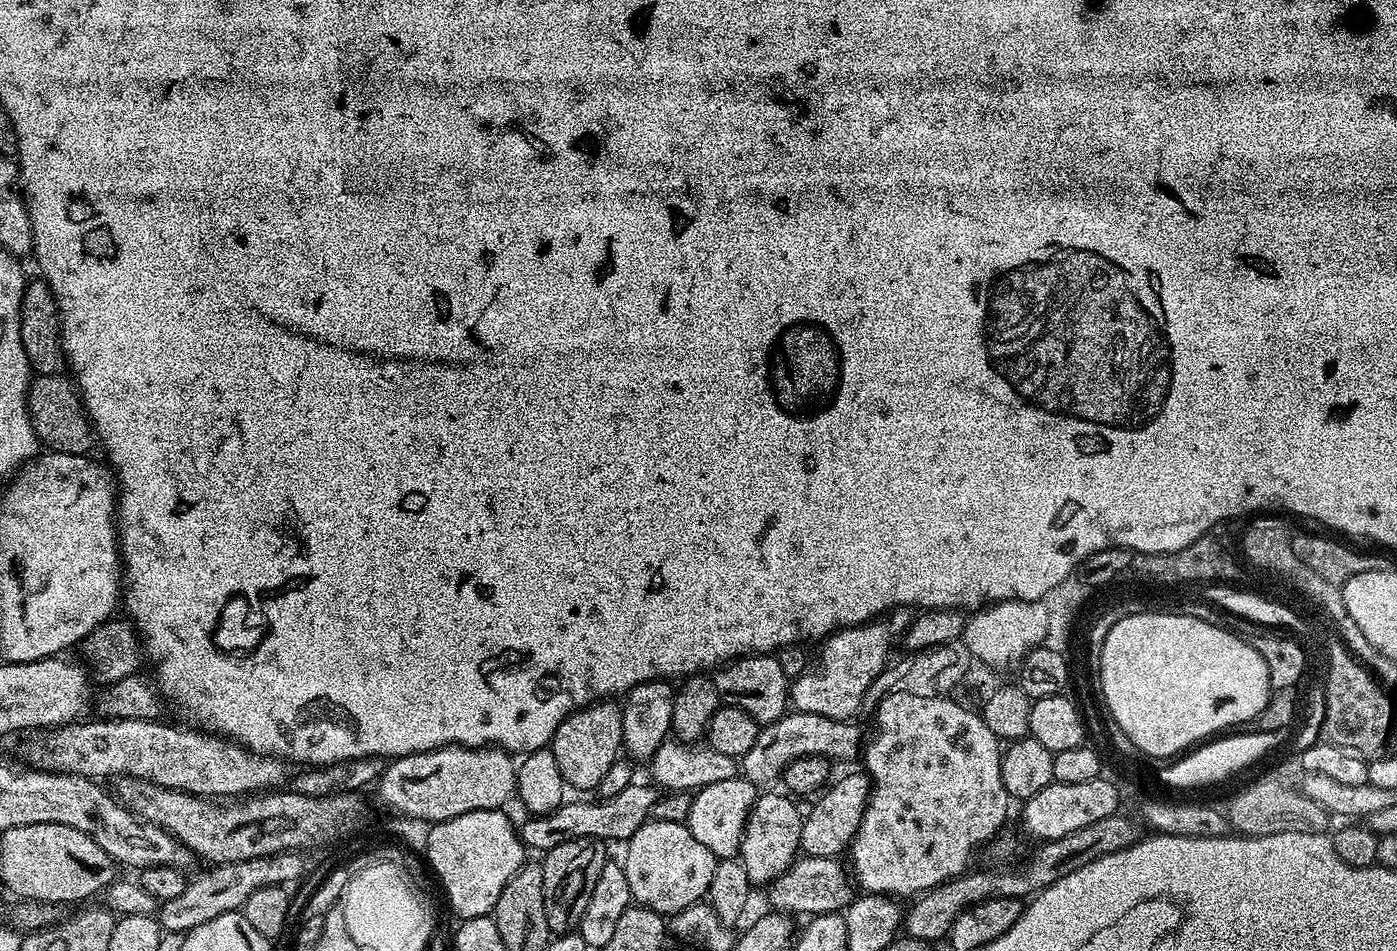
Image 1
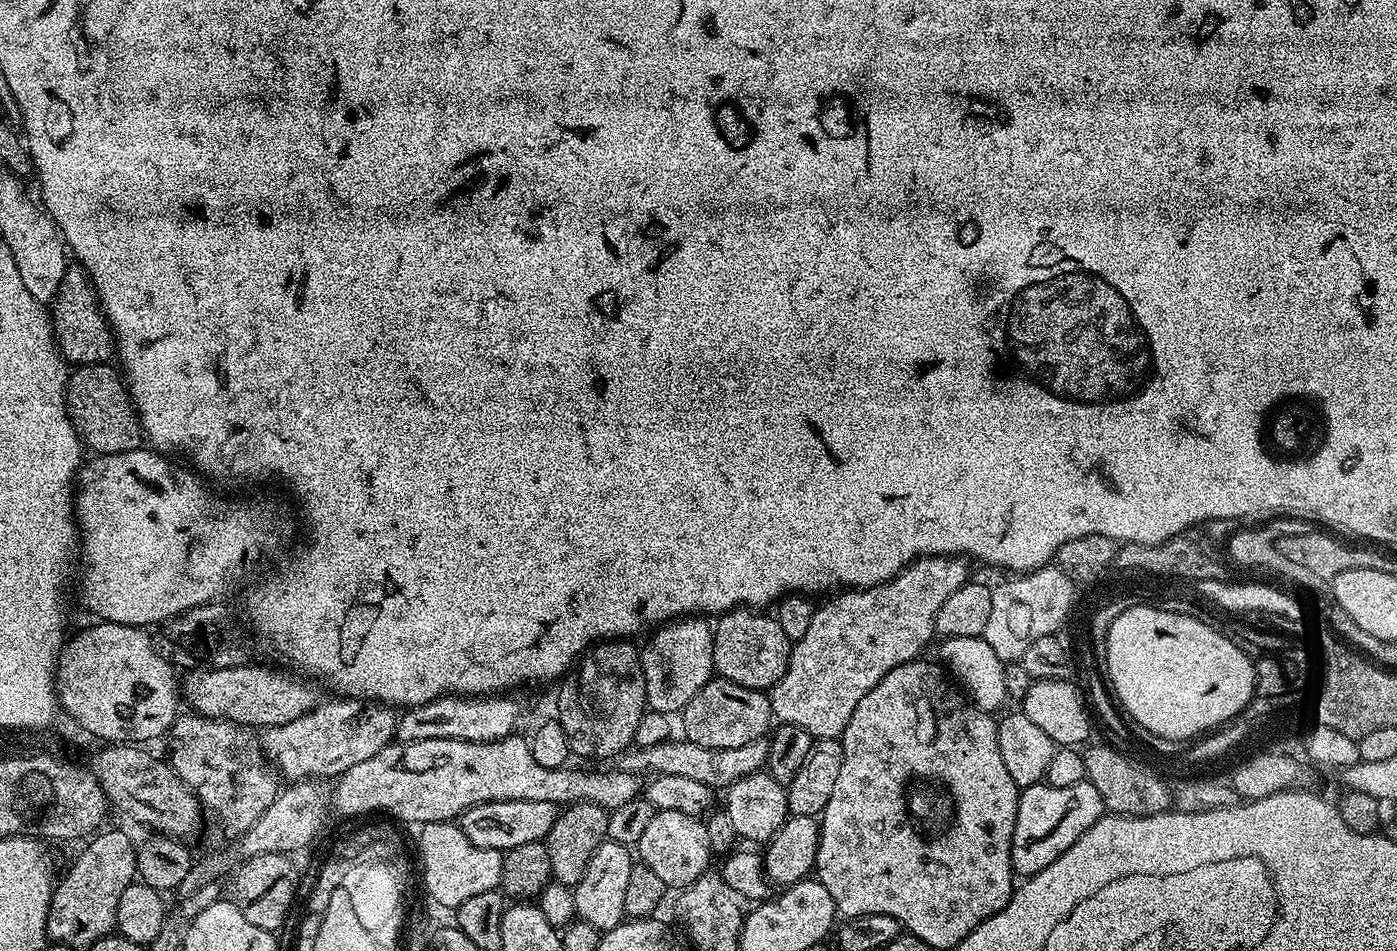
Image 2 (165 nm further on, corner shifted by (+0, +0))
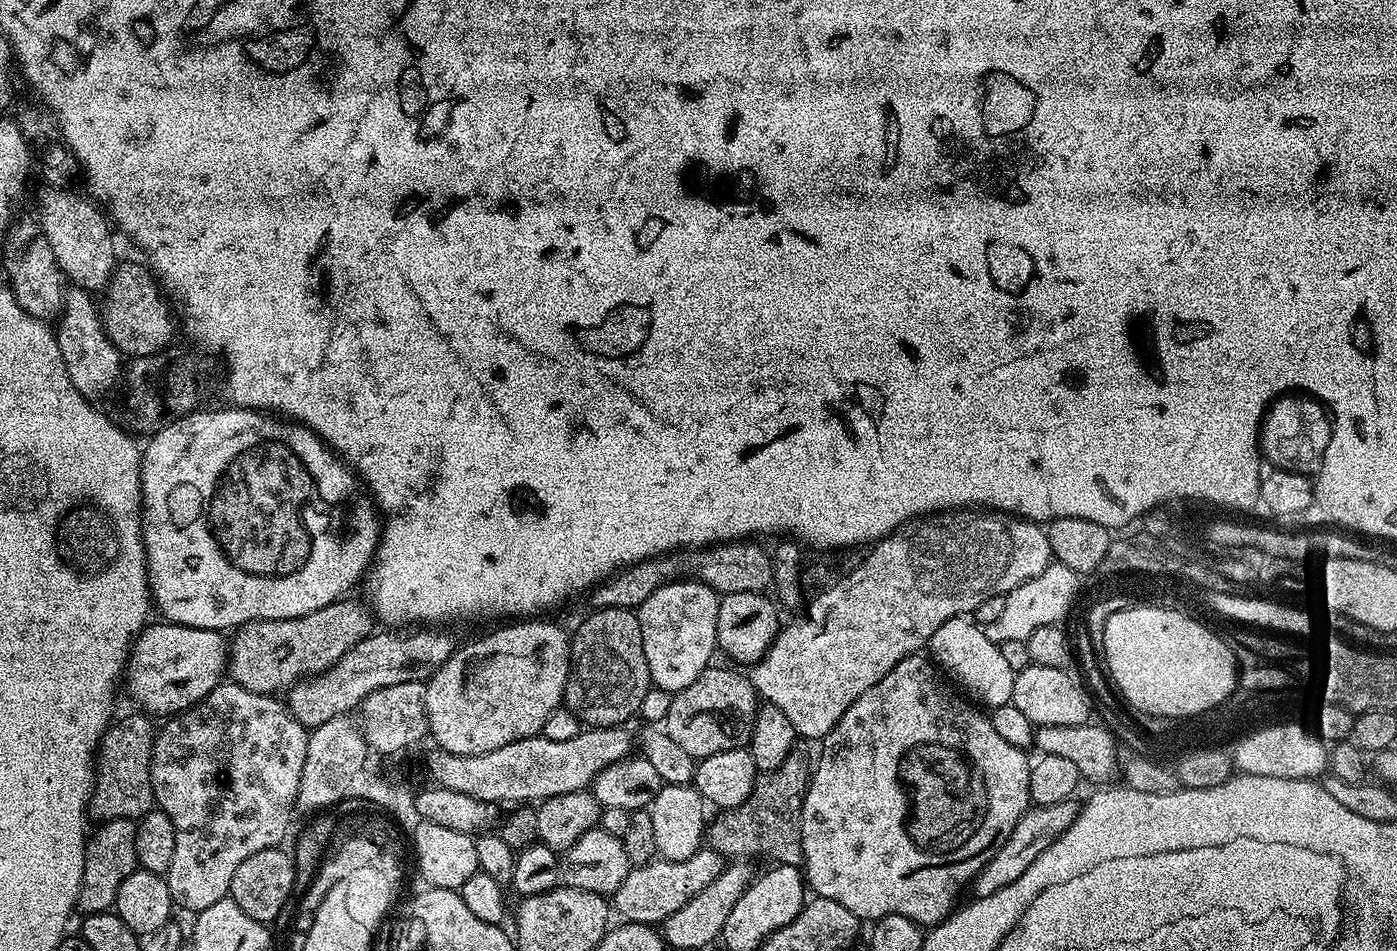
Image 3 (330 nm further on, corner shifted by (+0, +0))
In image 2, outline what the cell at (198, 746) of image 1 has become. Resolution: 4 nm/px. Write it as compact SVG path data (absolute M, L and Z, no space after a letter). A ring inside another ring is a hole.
M332 698L317 703L311 712L294 718L282 726L267 729L262 736L262 752L285 781L295 782L313 778L338 778L350 766L374 758L378 750L393 743L396 735L397 713L379 702L355 698Z

